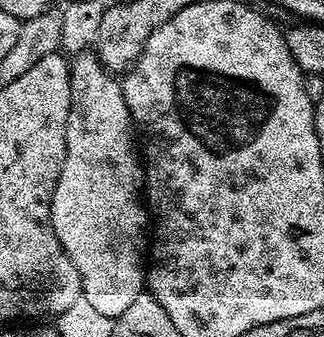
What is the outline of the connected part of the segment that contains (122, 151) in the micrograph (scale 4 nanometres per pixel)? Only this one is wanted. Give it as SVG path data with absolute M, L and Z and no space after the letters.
M92 53L77 54L71 60L68 73L70 75L72 104L66 121L66 153L62 161L60 175L56 179L56 188L52 194L52 228L66 253L66 257L70 257L70 261L74 261L74 269L78 269L81 296L95 309L98 309L99 313L105 314L106 317L114 321L119 315L126 313L126 308L133 303L134 297L141 295L146 287L146 267L143 262L140 264L140 258L143 255L145 258L146 255L146 228L150 223L150 215L146 210L145 200L142 198L142 163L137 156L136 159L132 156L132 135L134 136L134 131L130 126L130 116L121 80L115 74L106 70L95 54Z

